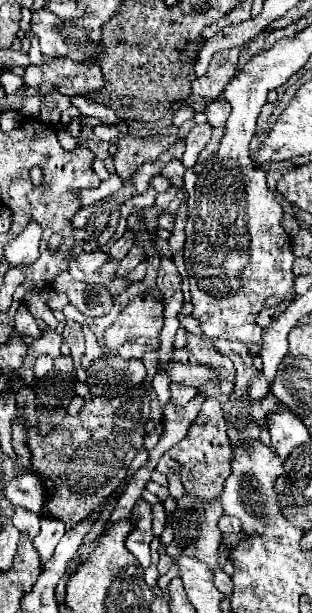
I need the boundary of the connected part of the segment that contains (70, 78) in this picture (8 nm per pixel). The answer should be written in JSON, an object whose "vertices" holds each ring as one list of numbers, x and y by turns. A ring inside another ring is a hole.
{"vertices":[[44,57,46,63,34,67,30,65,26,71,24,71,24,85,28,87,28,91,23,97,23,111,26,116,37,118,40,105,42,104,42,97,52,93,52,91,58,91,64,95,64,85,66,85,66,95,68,97,76,97,76,95,92,95,92,93,98,93,100,89,104,89,104,75,100,71,100,67,96,63,92,63,92,67,84,65,84,63,74,63,72,59,50,59,50,57]]}

